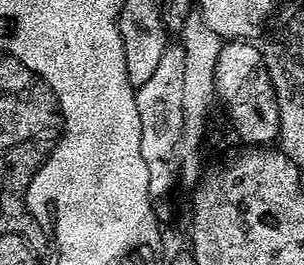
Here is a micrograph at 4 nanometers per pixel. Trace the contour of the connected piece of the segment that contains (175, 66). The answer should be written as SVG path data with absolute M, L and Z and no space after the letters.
M168 43L157 71L145 82L145 86L135 89L137 114L141 118L141 158L149 170L149 198L155 217L161 222L174 214L171 205L171 191L175 192L179 178L179 139L182 134L182 103L184 101L185 54L178 43Z

